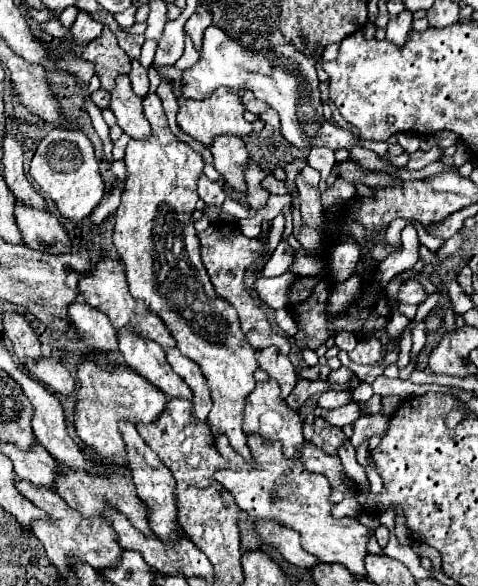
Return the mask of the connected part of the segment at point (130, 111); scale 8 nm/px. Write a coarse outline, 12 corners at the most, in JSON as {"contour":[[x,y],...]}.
{"contour":[[127,75],[115,79],[109,107],[129,137],[147,139],[151,125],[143,99]]}

